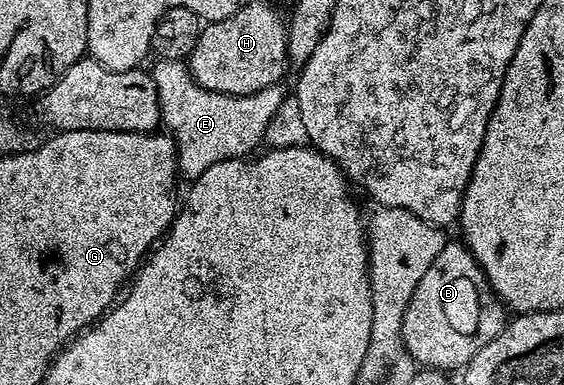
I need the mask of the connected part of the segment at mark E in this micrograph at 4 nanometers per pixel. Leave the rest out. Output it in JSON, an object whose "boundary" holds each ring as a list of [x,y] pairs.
{"boundary":[[[158,58],[155,63],[150,71],[158,90],[161,123],[165,129],[170,128],[169,133],[176,141],[177,171],[190,182],[211,165],[249,155],[265,139],[270,119],[290,94],[289,87],[282,82],[244,96],[206,91],[198,86],[185,61]]]}

